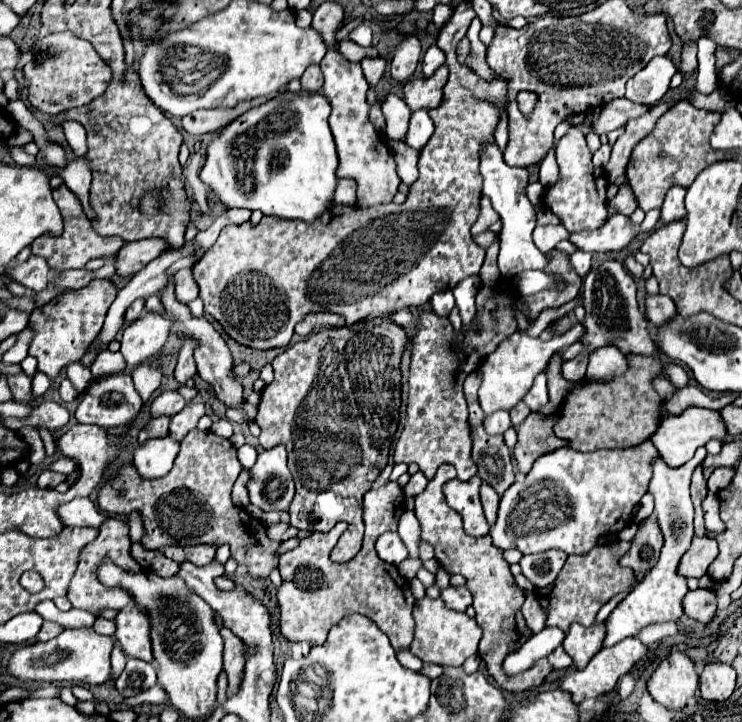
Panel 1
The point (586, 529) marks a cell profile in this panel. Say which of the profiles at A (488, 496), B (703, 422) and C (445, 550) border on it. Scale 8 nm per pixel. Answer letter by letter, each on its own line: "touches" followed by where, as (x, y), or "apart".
A: touches (497, 513)
B: touches (655, 446)
C: touches (493, 543)

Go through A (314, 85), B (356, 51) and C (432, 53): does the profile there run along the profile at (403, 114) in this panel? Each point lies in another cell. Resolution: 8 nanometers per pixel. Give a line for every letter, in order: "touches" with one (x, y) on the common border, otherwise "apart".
A: apart
B: apart
C: apart

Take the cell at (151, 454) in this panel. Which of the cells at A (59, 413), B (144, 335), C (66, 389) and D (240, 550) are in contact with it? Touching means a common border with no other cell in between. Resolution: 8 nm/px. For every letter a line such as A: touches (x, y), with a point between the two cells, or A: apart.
A: apart
B: apart
C: apart
D: touches (162, 475)

